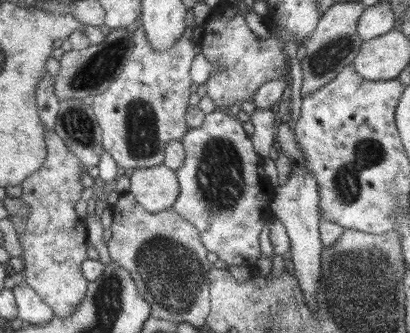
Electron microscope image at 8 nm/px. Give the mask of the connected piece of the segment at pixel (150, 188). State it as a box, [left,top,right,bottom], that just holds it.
[129,164,178,212]

